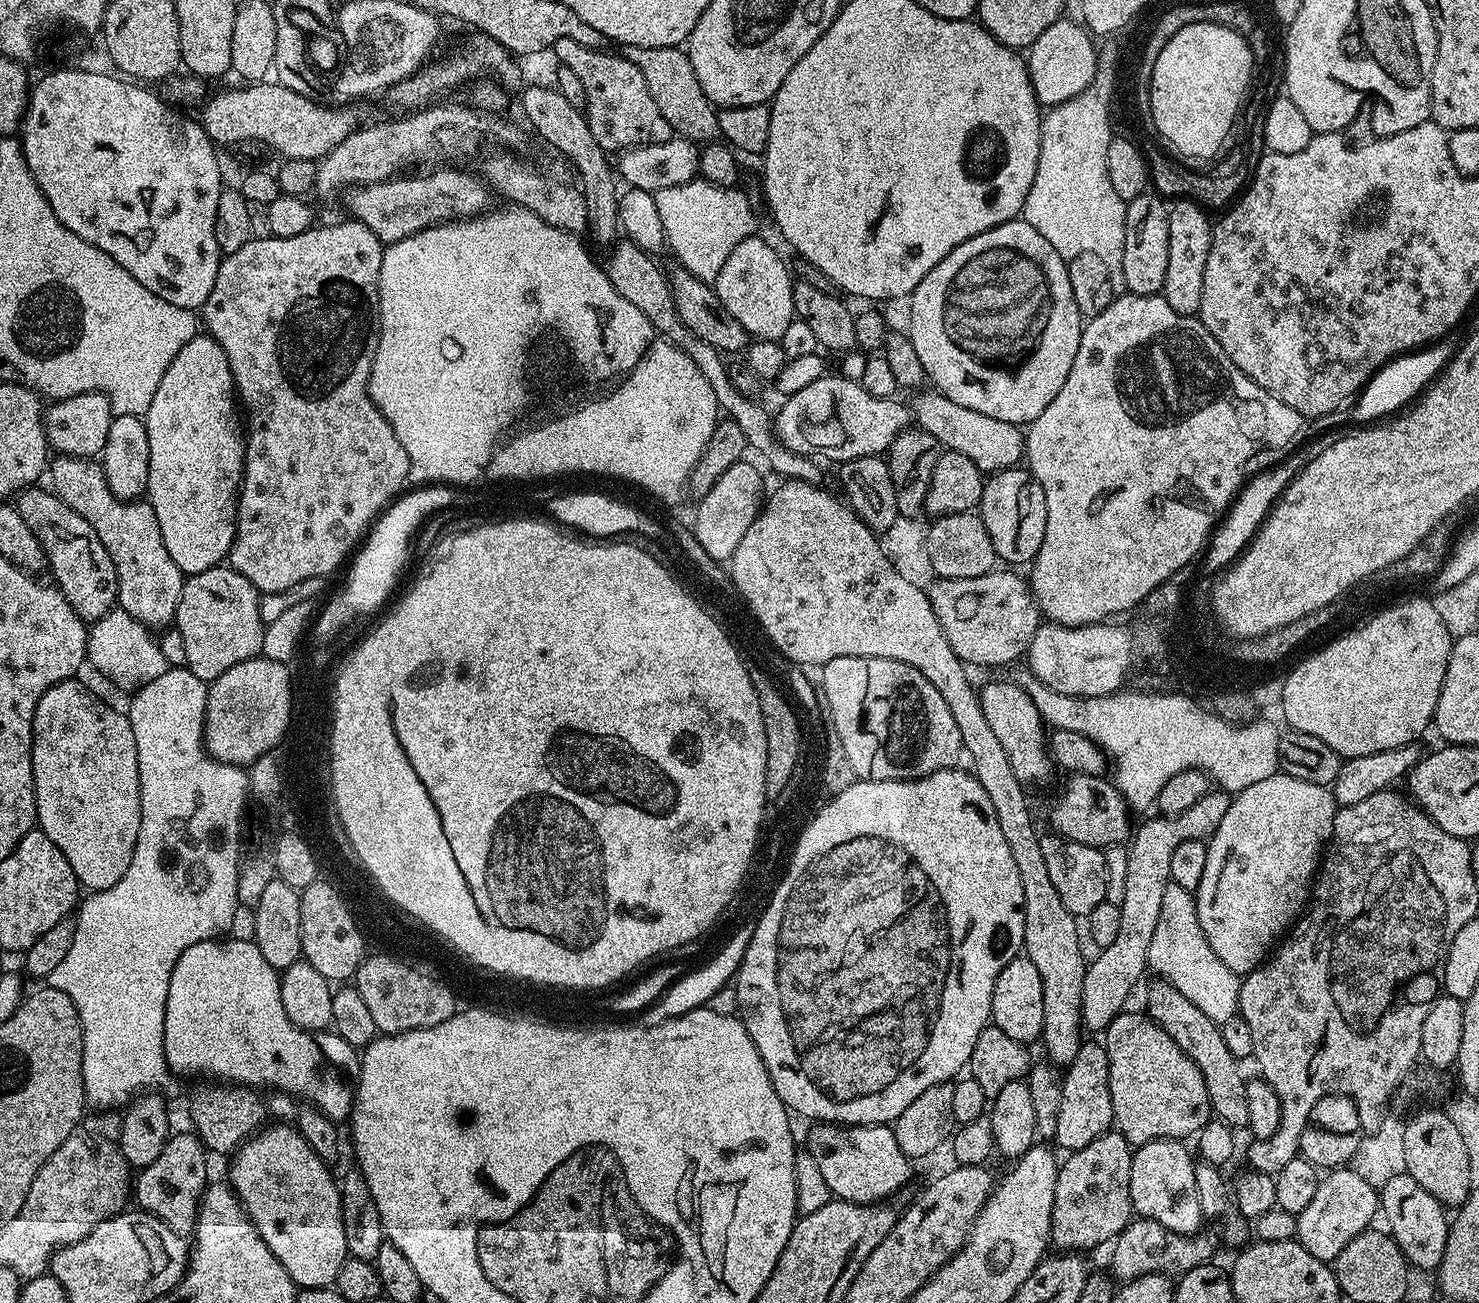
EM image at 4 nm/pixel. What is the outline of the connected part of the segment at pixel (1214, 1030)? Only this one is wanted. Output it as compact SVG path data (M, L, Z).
M1159 978L1153 979L1153 984L1148 988L1148 1008L1146 1014L1202 1070L1202 1078L1206 1082L1206 1094L1210 1094L1210 1106L1212 1107L1213 1117L1223 1120L1229 1128L1233 1130L1247 1129L1248 1119L1250 1118L1248 1100L1246 1098L1246 1076L1240 1073L1242 1068L1241 1061L1236 1059L1234 1054L1230 1054L1230 1049L1226 1046L1226 1038L1222 1038L1220 1033L1221 1025L1215 1024L1190 998L1185 998L1168 980Z

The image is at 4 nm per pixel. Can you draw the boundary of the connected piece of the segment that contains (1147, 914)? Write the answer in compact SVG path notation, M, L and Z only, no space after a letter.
M1209 790L1194 806L1182 810L1177 816L1153 815L1153 820L1148 820L1144 825L1135 829L1130 843L1127 845L1128 861L1126 862L1126 898L1120 905L1122 914L1122 927L1118 929L1118 938L1110 942L1108 948L1103 949L1100 956L1091 957L1090 963L1084 969L1082 982L1082 1024L1096 1034L1103 1033L1110 1022L1121 1012L1125 1011L1128 995L1136 988L1136 983L1143 978L1144 972L1149 971L1148 955L1150 942L1154 942L1154 929L1158 927L1158 914L1162 914L1162 894L1166 894L1166 886L1171 881L1171 855L1182 842L1191 840L1207 841L1218 830L1222 818L1226 818L1226 810L1230 803L1229 793L1223 790Z

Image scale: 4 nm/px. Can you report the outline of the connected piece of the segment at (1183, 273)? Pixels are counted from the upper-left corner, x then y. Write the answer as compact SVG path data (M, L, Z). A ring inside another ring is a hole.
M1176 200L1168 209L1170 218L1170 259L1166 261L1166 282L1163 298L1170 302L1170 310L1183 316L1196 316L1202 306L1202 274L1206 274L1206 258L1212 245L1213 221L1208 221L1209 213L1194 200Z

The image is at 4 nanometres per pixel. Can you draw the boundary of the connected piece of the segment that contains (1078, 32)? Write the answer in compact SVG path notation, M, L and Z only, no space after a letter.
M1073 20L1070 24L1051 24L1038 34L1038 38L1027 49L1026 63L1030 82L1034 86L1036 101L1041 106L1061 104L1086 90L1096 76L1094 60L1097 41L1083 23Z

